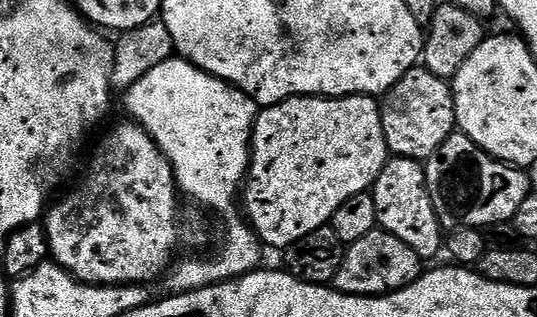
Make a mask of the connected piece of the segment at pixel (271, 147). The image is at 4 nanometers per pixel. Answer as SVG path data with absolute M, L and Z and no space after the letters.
M372 96L289 97L258 112L253 125L249 176L243 186L243 212L262 246L284 251L303 235L326 228L351 195L370 192L390 157L383 139L381 107Z

